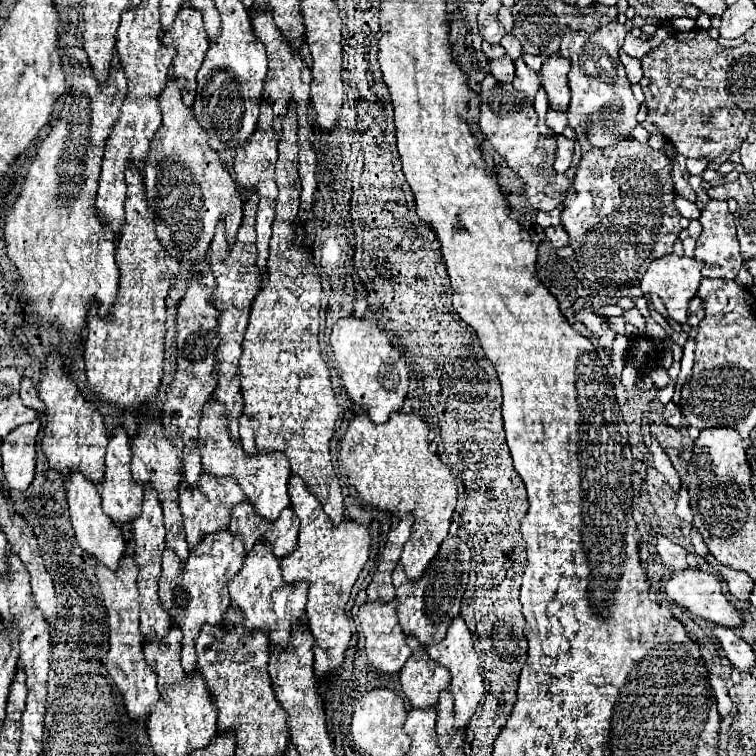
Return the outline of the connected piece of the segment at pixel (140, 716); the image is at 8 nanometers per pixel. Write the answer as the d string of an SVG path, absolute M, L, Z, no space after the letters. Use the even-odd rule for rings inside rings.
M124 556L116 572L110 572L106 566L98 564L96 576L104 602L108 604L108 622L110 622L110 650L108 650L106 668L112 680L116 682L118 690L122 692L128 716L132 720L144 720L150 716L152 706L158 702L160 692L156 690L156 674L150 670L142 654L144 638L138 630L138 614L140 614L140 592L136 586L138 566L132 556Z

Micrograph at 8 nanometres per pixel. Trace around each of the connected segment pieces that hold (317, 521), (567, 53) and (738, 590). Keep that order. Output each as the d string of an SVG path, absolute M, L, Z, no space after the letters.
M290 476L288 494L296 516L300 518L300 534L296 552L284 556L280 562L282 576L296 584L308 582L308 628L314 636L314 674L318 682L330 678L336 670L344 666L344 654L350 644L350 622L346 618L346 604L350 600L350 590L360 576L370 552L370 534L364 526L344 520L340 526L334 526L324 514L320 502L306 490L304 482L298 476Z
M614 20L598 28L598 32L592 32L592 34L582 32L582 30L568 32L560 44L560 56L572 62L572 70L568 74L570 90L572 90L570 108L566 112L568 126L576 130L582 122L586 122L588 142L598 148L620 144L622 140L630 138L632 130L638 126L636 114L638 114L640 104L630 90L630 82L618 58L624 36L626 36L624 26L618 20Z
M716 564L714 568L720 570L722 578L728 584L728 592L730 594L734 594L738 600L748 600L750 598L752 588L754 588L754 580L746 572L738 572L738 570L722 566L722 564Z

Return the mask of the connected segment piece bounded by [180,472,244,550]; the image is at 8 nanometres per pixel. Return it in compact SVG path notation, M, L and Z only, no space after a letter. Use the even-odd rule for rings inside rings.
M202 474L198 488L196 490L188 490L186 486L180 486L180 510L184 516L184 532L186 532L186 544L190 546L190 550L194 550L206 534L216 534L222 530L228 530L230 524L230 508L234 508L234 504L242 502L242 488L238 488L238 484L232 478L214 478L210 474Z

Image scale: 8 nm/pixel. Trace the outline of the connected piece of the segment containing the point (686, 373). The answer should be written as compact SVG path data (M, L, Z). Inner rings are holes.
M689 338L683 346L680 374L678 374L678 382L676 382L676 390L674 390L674 398L672 398L672 402L678 404L678 408L680 408L680 390L682 390L682 384L684 384L692 374L695 348L696 343L692 338Z

